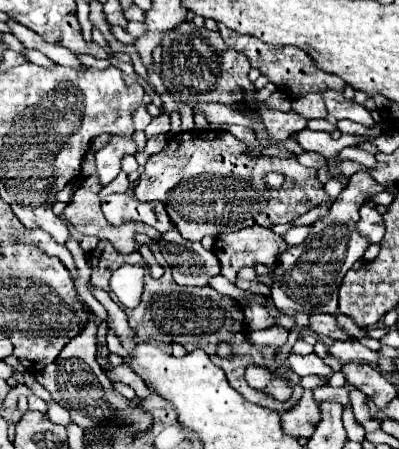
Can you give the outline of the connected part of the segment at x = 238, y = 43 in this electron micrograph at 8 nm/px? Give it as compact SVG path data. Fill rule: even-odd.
M219 24L219 32L228 47L244 53L252 67L256 67L264 77L268 77L280 91L284 91L292 99L300 99L310 91L318 91L318 93L322 93L324 89L342 91L344 85L346 85L340 77L336 77L332 73L324 73L322 69L316 69L316 63L312 63L312 57L308 57L298 47L292 47L292 45L284 45L284 47L268 45L268 43L264 43L264 41L252 37L252 35L240 35L240 33L232 31L223 24Z

